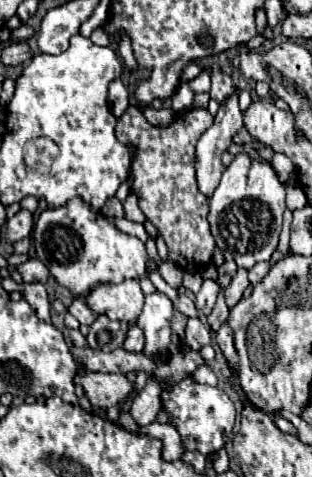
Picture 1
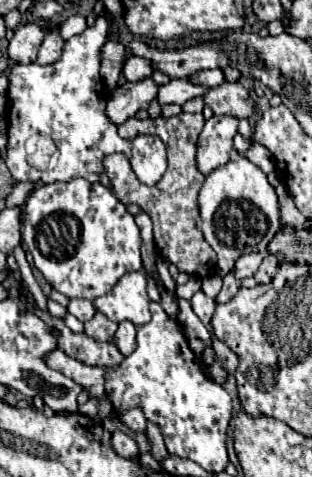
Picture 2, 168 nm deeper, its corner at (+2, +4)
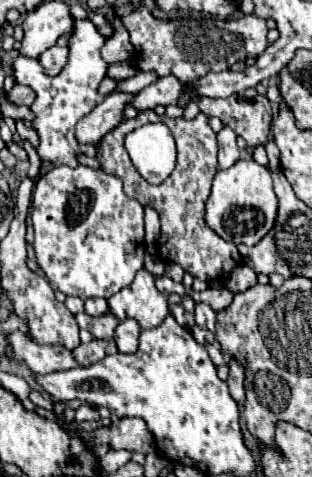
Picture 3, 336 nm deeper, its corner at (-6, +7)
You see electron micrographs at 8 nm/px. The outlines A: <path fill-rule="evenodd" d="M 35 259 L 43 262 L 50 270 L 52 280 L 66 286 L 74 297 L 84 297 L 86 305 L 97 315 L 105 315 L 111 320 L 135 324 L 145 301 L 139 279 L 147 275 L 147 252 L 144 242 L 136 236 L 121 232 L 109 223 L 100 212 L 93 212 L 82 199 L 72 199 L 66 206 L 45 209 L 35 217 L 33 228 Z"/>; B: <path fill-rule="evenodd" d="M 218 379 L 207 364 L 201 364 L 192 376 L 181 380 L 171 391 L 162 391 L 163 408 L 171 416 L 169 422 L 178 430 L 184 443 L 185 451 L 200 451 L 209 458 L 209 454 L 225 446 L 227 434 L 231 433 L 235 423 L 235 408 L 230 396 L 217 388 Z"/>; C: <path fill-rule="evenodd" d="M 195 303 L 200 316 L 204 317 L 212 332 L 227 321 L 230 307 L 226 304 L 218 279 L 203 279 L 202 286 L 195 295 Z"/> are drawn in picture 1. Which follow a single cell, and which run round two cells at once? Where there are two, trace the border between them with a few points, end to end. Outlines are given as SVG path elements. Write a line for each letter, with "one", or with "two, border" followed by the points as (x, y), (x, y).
A: two, border (138, 280), (126, 278), (117, 282), (99, 282), (84, 297)
B: two, border (191, 376), (194, 382), (215, 387)
C: two, border (221, 290), (214, 304), (206, 318)

